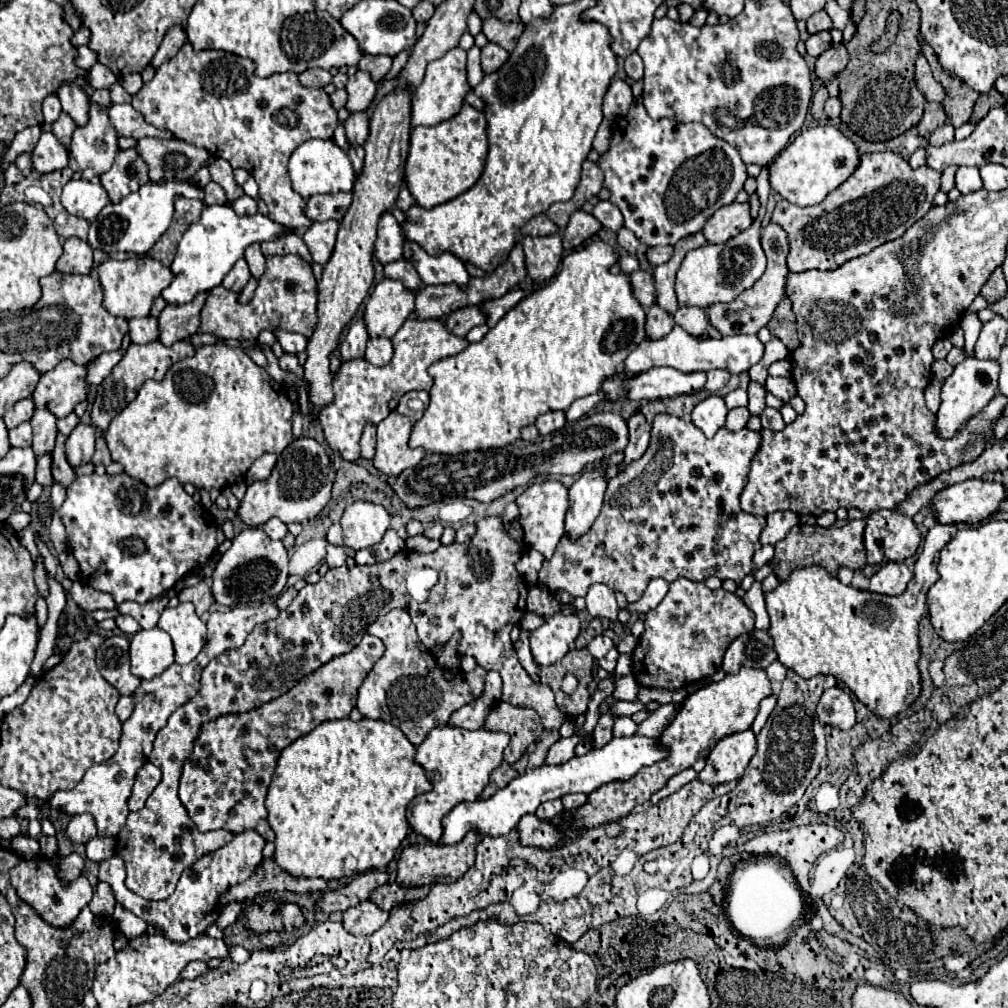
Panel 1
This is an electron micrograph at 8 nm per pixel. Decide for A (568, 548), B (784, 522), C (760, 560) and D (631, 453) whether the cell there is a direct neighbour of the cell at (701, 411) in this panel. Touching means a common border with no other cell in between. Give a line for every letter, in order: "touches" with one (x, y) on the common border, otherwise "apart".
A: touches (703, 432)
B: apart
C: apart
D: apart

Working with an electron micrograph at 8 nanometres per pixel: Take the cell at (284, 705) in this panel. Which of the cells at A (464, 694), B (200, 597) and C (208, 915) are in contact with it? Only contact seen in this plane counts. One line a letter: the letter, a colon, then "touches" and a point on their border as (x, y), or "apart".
A: touches (373, 665)
B: apart
C: touches (253, 830)

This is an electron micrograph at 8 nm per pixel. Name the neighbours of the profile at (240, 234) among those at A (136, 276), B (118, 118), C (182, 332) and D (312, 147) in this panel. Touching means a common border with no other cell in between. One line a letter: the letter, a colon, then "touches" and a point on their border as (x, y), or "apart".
A: touches (170, 282)
B: apart
C: touches (190, 300)
D: apart

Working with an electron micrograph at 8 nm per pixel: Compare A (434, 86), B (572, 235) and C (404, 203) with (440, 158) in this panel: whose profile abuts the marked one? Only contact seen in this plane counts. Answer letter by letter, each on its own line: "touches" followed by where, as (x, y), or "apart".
A: touches (442, 120)
B: apart
C: touches (410, 193)

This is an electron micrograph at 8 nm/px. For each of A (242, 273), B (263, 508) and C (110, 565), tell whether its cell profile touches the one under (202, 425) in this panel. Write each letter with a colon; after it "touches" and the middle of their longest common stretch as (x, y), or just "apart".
A: apart
B: touches (285, 447)
C: touches (154, 486)

